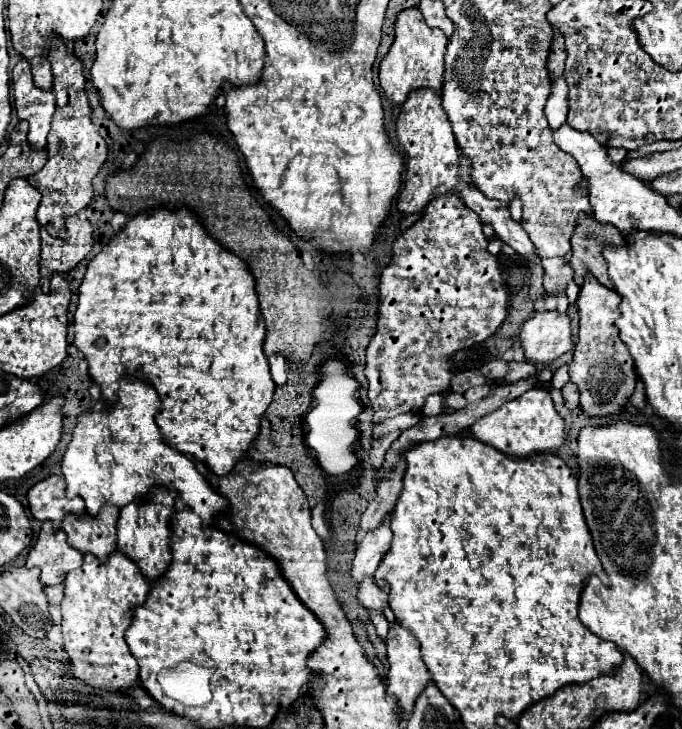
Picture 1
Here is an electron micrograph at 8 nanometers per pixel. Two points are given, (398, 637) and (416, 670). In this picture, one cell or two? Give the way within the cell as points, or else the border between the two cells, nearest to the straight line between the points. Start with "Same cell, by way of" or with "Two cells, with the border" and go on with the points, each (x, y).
Same cell, by way of (406, 653)

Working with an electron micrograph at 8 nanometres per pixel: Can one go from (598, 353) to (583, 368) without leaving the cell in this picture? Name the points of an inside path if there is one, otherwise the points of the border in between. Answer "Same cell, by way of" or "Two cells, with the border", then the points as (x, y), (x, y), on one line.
Same cell, by way of (589, 361)

